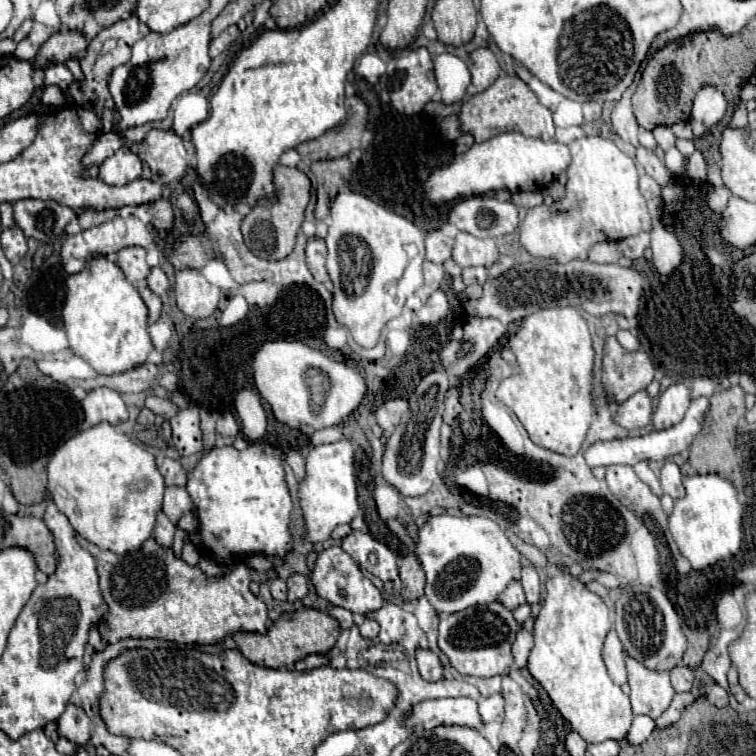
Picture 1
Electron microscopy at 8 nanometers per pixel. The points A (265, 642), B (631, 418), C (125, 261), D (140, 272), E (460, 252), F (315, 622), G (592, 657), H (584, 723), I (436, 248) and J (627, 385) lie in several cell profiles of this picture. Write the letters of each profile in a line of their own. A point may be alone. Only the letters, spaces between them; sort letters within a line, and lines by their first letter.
A F
B
C D
E
G H
I
J

